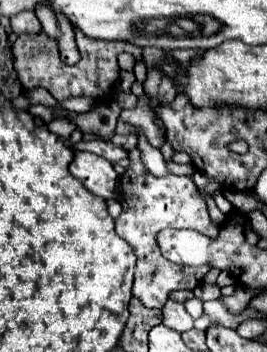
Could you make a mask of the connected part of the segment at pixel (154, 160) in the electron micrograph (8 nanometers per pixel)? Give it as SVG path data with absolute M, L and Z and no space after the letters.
M139 135L139 143L137 149L141 151L141 159L145 163L145 167L153 173L153 175L167 175L166 161L158 148L153 147L145 135Z

